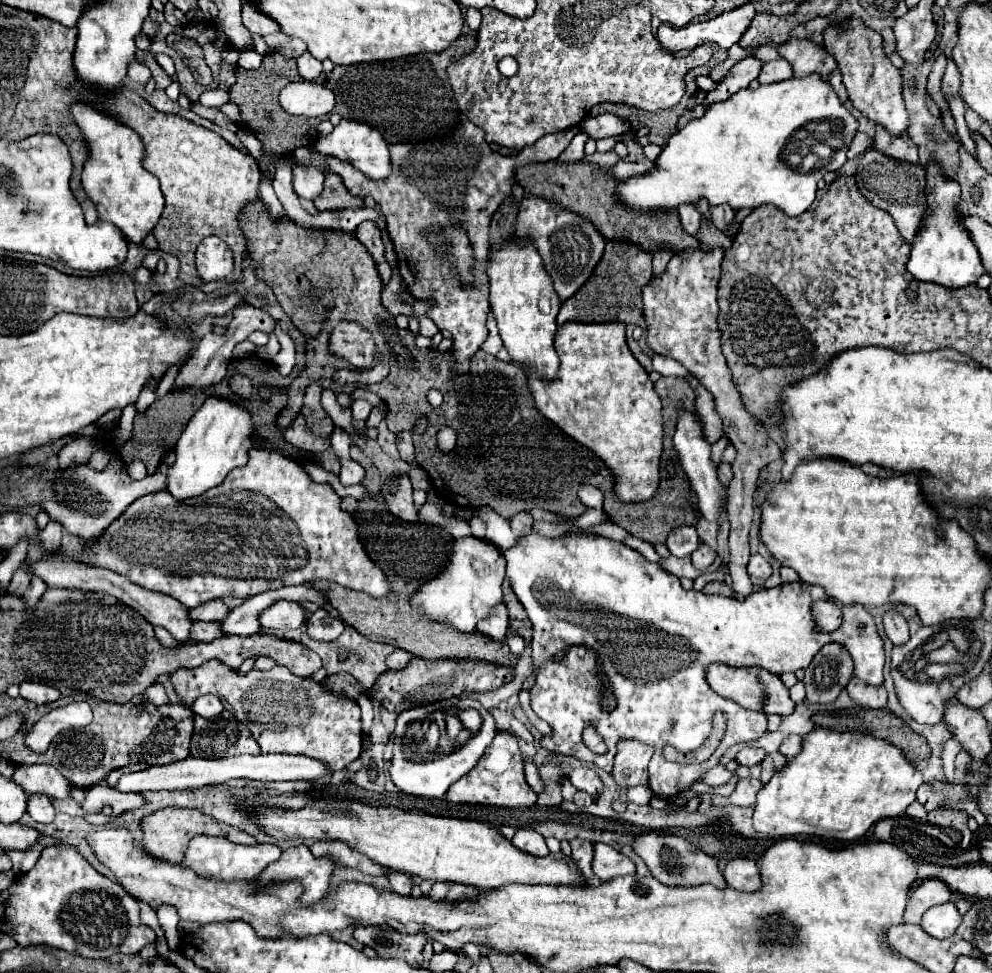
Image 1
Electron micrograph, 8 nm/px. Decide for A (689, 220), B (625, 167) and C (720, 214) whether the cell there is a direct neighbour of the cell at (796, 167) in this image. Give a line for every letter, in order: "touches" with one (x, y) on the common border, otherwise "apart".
A: touches (685, 203)
B: touches (641, 174)
C: touches (724, 204)

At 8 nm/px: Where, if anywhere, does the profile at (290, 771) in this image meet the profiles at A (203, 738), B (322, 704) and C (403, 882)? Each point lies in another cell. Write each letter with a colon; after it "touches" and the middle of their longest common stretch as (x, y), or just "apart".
A: touches (224, 757)
B: touches (298, 754)
C: apart

